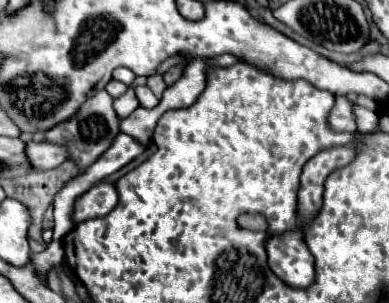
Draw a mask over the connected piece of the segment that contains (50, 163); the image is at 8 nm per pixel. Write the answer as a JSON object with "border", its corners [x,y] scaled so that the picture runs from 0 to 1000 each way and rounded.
{"border":[[[75,465],[64,479],[64,512],[85,558],[111,564],[111,558],[136,558],[136,551],[157,545],[172,518],[172,498],[162,498],[162,485],[141,485],[136,472],[121,472],[121,465],[105,465],[105,472]]]}

